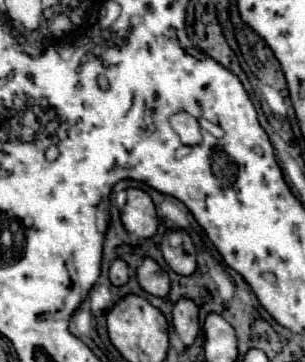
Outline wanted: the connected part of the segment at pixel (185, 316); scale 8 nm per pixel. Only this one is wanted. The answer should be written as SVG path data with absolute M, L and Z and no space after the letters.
M178 300L174 310L172 310L172 326L176 330L176 334L180 336L180 340L184 342L184 346L192 346L194 338L200 330L198 324L198 306L192 300Z

